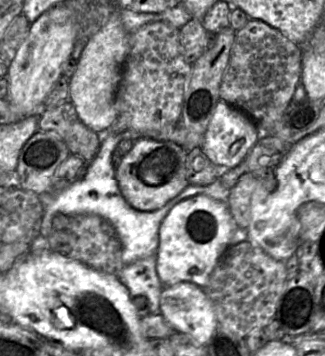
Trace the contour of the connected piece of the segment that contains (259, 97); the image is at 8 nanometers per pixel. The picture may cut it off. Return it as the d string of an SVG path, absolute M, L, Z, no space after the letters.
M250 19L236 31L220 85L220 99L250 116L261 132L270 131L291 103L301 80L302 47L262 20Z

